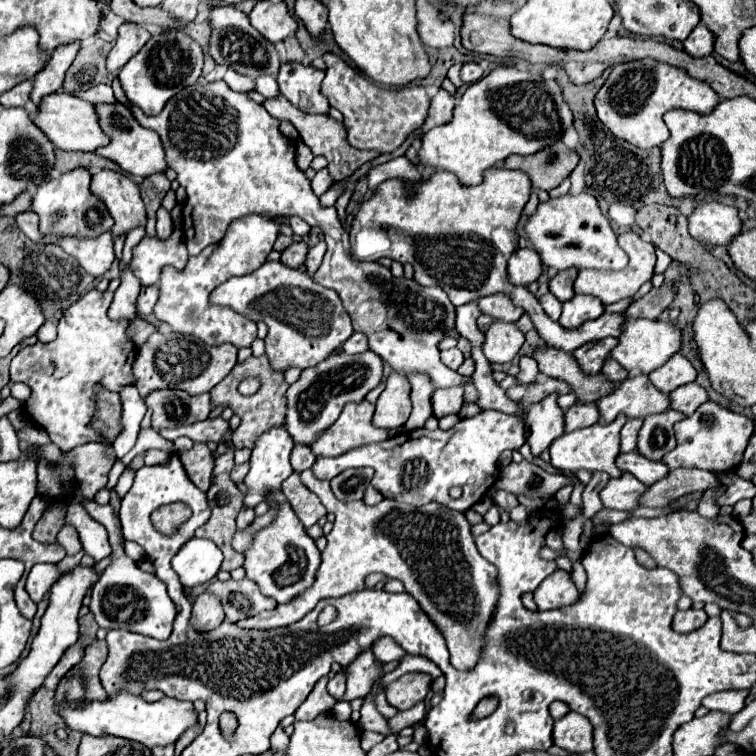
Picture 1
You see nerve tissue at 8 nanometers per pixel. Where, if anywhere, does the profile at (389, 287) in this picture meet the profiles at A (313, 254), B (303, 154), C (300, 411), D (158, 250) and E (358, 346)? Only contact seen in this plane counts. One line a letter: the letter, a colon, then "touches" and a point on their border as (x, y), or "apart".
A: touches (323, 255)
B: touches (295, 158)
C: touches (376, 354)
D: touches (184, 241)
E: touches (365, 335)

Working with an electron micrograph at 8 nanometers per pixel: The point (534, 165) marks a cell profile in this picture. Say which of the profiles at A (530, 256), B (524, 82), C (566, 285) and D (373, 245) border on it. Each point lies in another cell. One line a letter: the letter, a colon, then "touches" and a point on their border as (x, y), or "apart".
A: apart
B: touches (530, 153)
C: apart
D: touches (521, 171)

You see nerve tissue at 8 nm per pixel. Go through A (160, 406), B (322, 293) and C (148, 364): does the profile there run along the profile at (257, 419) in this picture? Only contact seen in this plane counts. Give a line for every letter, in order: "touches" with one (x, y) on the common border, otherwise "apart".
A: touches (210, 399)
B: touches (271, 366)
C: touches (219, 382)

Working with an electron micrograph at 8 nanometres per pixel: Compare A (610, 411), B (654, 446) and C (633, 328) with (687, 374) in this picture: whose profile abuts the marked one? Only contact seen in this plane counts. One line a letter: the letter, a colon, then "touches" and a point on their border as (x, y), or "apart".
A: touches (656, 387)
B: apart
C: touches (664, 363)

